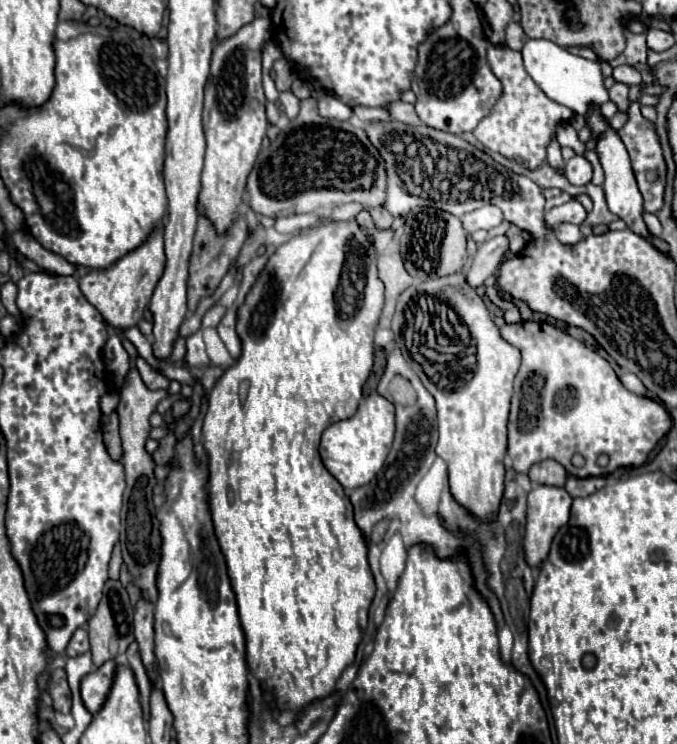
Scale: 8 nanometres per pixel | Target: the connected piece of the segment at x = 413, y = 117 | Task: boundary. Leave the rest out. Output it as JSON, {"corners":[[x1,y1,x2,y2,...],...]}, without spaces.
{"corners":[[395,100,395,102,389,102,385,106,385,110,389,112,389,116,393,120,399,120,399,122,405,122,405,124,421,124,421,120,417,120,417,114,415,114,415,108,413,104,407,104,403,100]]}

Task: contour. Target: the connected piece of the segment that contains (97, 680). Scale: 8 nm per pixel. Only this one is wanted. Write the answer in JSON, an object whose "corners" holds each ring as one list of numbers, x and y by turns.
{"corners":[[113,660,103,662,81,680,81,698,89,712,101,708,101,700,105,700,105,692,109,692,109,676,113,676]]}

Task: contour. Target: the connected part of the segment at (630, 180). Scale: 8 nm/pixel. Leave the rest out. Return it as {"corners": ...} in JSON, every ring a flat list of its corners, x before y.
{"corners":[[593,108,593,112,589,112,587,124,591,126,593,136,599,138,597,154,599,154,601,166,603,166,603,170,605,170,605,184,603,184,603,190,605,190,605,198,607,198,609,210,611,210,615,216,619,216,635,234,639,234,639,236,643,236,643,238,649,238,651,234,649,234,647,226,645,226,645,220,643,220,643,214,645,214,643,196,641,196,641,192,639,192,639,188,637,188,637,182,635,182,631,164,629,164,629,154,625,152,625,146,621,144,621,138,617,136,615,130,611,130,611,128,607,126,607,120,601,118,599,108]]}

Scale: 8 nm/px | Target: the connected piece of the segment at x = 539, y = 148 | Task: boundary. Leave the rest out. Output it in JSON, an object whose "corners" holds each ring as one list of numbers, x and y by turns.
{"corners":[[489,46,487,60,495,72,495,76,503,84,503,96,493,106,493,112,479,122,473,130,475,138,489,150,499,152,501,156,515,160,519,166,527,170,539,168,547,160,547,146,555,136,555,128,571,120,571,110,549,100,521,64,521,52,511,50,507,46]]}

